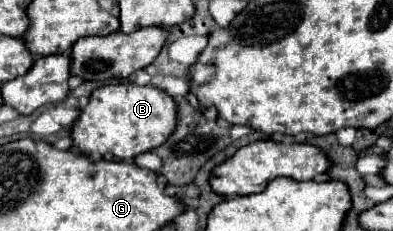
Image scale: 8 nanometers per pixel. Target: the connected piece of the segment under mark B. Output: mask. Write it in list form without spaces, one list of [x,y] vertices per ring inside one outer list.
[[[135,83],[101,85],[89,95],[89,103],[81,107],[69,137],[73,139],[73,147],[85,155],[103,157],[111,153],[119,161],[131,161],[135,155],[165,143],[169,131],[173,131],[173,123],[177,123],[177,107],[163,89],[151,85],[139,87]]]

